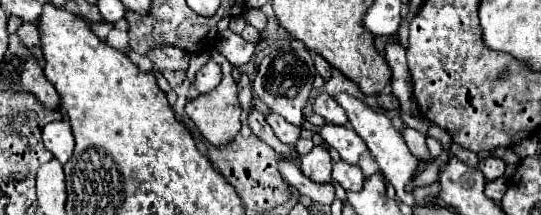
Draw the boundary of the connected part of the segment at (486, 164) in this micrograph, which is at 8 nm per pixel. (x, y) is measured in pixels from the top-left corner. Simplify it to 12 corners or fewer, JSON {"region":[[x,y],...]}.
{"region":[[498,157],[480,159],[486,181],[504,177],[506,163]]}

